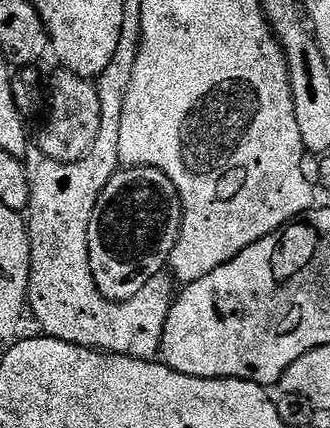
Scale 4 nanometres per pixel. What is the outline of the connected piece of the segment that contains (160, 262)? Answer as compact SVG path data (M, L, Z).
M123 167L104 186L88 226L88 254L92 278L100 294L111 298L125 298L144 290L152 278L167 271L170 255L180 238L182 229L182 203L178 191L167 176L155 168Z

